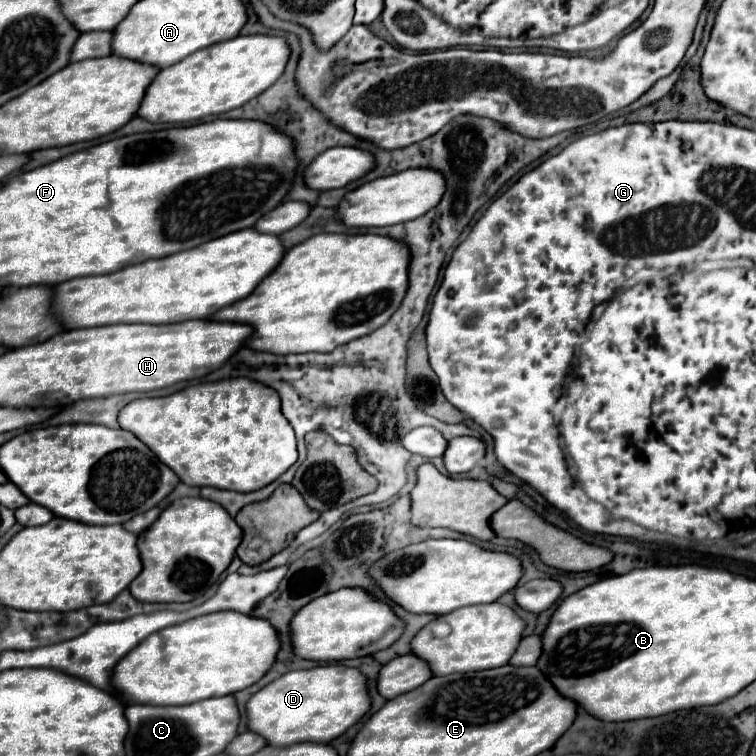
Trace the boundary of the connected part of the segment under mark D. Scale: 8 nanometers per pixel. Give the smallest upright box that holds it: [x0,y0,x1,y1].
[246,665,370,745]

